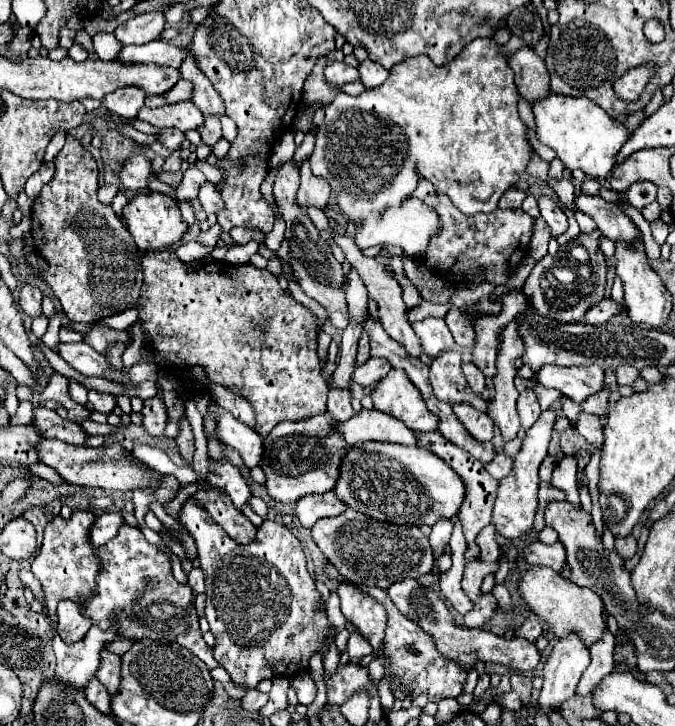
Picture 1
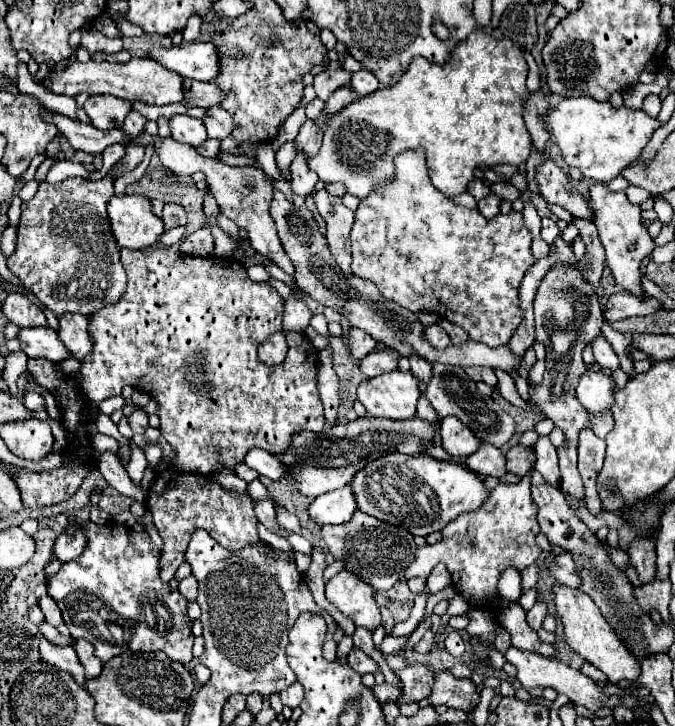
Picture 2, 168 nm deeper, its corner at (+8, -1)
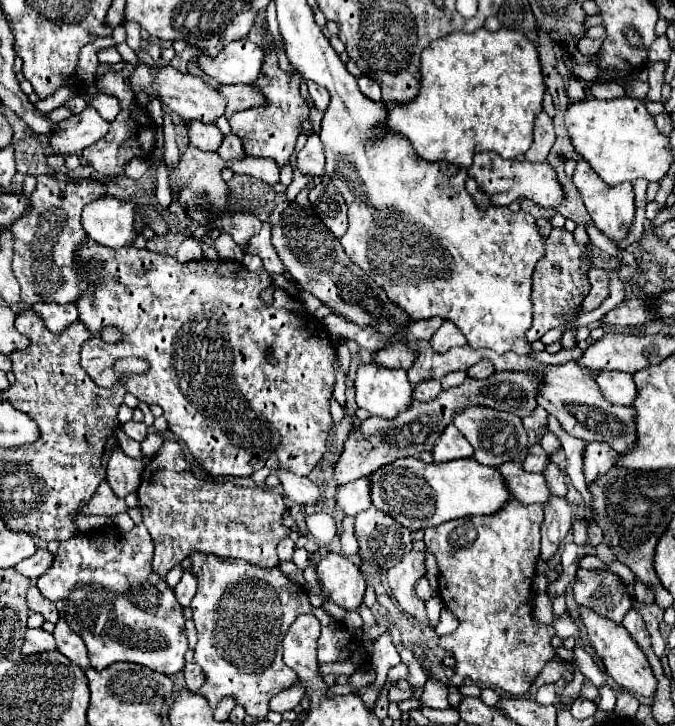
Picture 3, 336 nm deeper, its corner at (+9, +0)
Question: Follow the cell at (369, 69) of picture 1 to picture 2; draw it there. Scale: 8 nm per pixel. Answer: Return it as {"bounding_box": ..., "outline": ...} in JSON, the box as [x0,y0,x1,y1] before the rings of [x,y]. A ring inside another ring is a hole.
{"bounding_box":[350,69,380,97],"outline":[[[362,69],[362,71],[358,71],[358,73],[352,75],[350,87],[358,93],[358,97],[366,97],[366,95],[378,91],[380,89],[380,83],[378,83],[378,79],[370,71],[364,71]]]}

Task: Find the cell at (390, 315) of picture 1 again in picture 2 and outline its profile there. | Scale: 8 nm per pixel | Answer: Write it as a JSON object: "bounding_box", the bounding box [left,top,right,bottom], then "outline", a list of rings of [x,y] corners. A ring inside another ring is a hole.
{"bounding_box":[410,355,432,383],"outline":[[[414,355],[414,357],[410,357],[410,365],[412,365],[412,375],[418,379],[418,381],[422,381],[422,383],[430,383],[430,379],[432,379],[432,365],[428,363],[428,361],[424,361],[422,357],[418,357],[418,355]]]}

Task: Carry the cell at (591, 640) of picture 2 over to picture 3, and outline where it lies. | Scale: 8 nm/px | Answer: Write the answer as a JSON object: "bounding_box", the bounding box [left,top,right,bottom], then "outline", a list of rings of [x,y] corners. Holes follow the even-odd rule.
{"bounding_box":[579,606,657,696],"outline":[[[579,606],[579,618],[583,622],[583,626],[587,628],[587,636],[589,636],[589,644],[593,646],[593,650],[597,652],[597,656],[603,660],[607,674],[621,684],[623,688],[641,694],[641,696],[653,696],[655,688],[657,688],[657,680],[653,676],[653,670],[645,658],[645,654],[641,652],[641,648],[633,642],[631,634],[617,622],[611,622],[605,616],[599,616],[597,612]]]}

